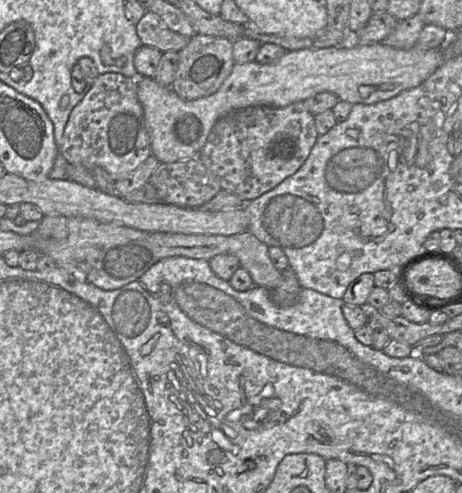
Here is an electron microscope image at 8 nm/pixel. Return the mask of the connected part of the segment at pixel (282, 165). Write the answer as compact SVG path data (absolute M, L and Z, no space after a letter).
M303 102L279 108L250 106L224 115L214 124L199 159L223 190L239 196L246 203L296 173L318 136L315 116L305 108Z

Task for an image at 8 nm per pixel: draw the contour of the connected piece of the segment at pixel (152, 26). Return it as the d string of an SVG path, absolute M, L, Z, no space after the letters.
M148 11L145 12L135 27L144 46L156 48L162 53L167 51L179 52L189 40L168 29L157 15Z

